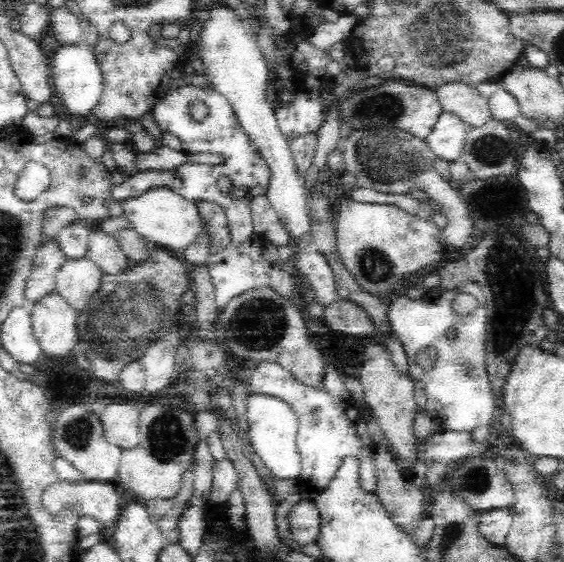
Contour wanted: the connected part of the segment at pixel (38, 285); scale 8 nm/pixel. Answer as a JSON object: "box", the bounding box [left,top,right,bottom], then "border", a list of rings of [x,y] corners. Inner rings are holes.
{"box":[23,243,67,305],"border":[[[43,243],[43,247],[37,253],[33,273],[25,285],[23,297],[25,305],[39,305],[43,299],[51,297],[55,293],[55,277],[61,271],[61,267],[67,263],[65,255],[59,251],[57,243]]]}

